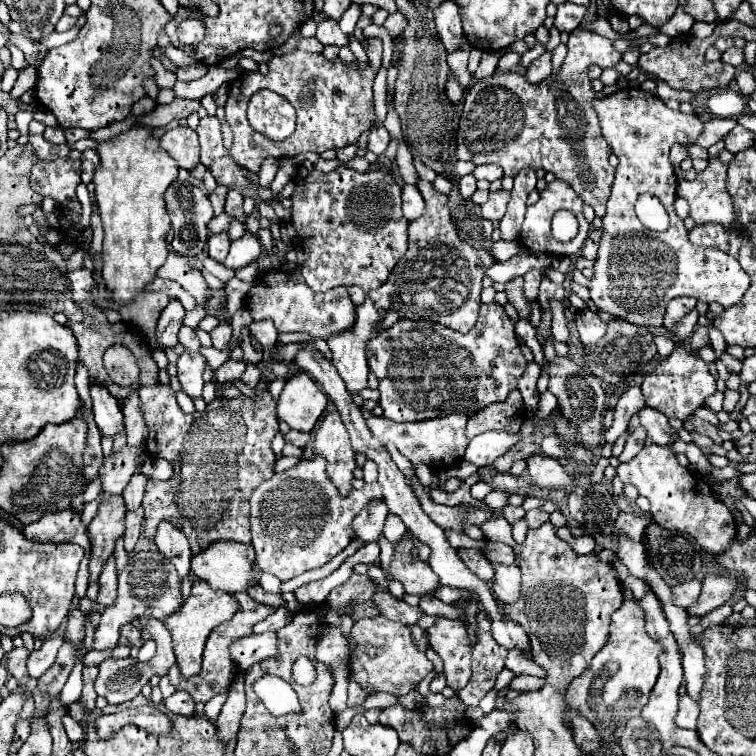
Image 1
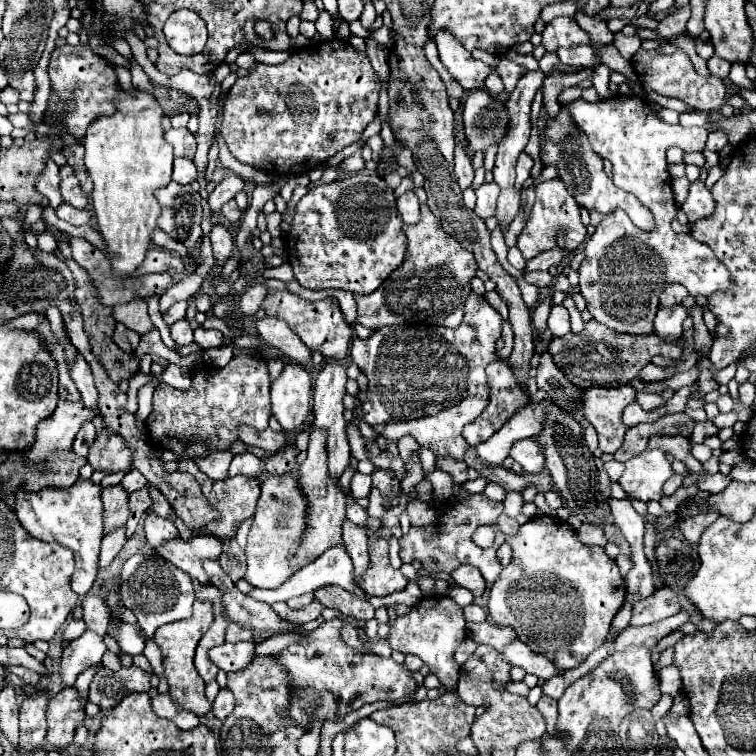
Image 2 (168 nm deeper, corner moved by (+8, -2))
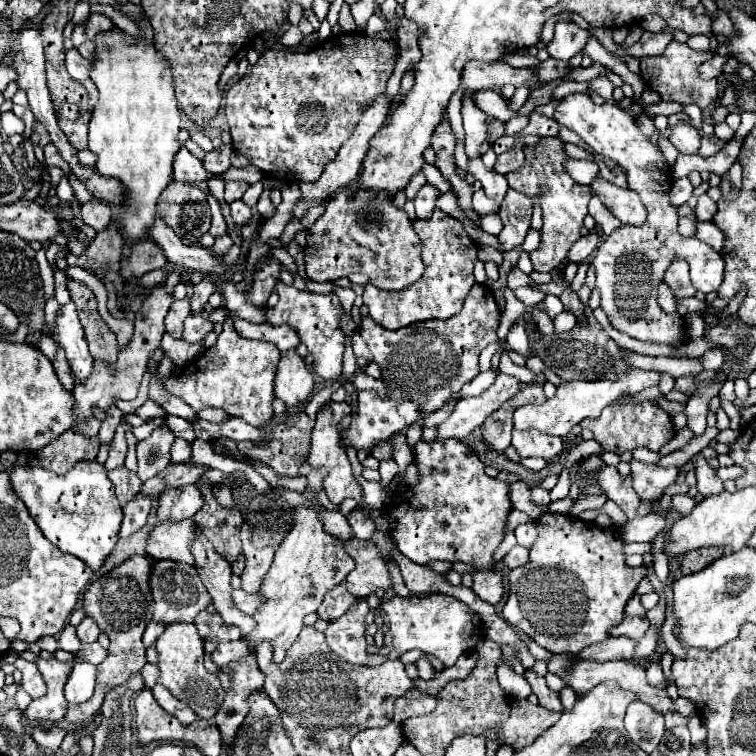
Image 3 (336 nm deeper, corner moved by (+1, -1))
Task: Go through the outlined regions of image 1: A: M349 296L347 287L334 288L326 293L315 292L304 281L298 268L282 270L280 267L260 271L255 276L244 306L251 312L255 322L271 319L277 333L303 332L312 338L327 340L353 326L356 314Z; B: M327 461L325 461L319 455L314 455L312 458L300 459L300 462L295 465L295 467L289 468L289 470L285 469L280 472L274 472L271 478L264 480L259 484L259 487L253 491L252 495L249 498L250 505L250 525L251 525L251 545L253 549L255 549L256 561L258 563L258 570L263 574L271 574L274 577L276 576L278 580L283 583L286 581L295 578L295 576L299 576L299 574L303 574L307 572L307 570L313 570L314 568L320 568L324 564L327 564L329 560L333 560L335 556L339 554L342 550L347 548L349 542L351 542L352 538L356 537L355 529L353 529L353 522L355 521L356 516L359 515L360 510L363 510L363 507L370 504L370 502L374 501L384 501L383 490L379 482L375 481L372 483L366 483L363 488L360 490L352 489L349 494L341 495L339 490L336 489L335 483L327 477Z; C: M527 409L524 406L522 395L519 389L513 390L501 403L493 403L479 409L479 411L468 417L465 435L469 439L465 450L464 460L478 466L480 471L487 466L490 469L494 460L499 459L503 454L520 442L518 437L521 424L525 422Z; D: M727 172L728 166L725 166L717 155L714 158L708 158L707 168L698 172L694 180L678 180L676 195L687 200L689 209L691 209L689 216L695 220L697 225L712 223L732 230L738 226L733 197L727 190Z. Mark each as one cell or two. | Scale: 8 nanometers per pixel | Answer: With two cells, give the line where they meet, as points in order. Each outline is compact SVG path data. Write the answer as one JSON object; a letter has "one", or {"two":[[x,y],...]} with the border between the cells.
{"A":"one","B":"one","C":{"two":[[517,434],[508,433],[503,430],[487,430],[478,433],[469,441]]},"D":"one"}

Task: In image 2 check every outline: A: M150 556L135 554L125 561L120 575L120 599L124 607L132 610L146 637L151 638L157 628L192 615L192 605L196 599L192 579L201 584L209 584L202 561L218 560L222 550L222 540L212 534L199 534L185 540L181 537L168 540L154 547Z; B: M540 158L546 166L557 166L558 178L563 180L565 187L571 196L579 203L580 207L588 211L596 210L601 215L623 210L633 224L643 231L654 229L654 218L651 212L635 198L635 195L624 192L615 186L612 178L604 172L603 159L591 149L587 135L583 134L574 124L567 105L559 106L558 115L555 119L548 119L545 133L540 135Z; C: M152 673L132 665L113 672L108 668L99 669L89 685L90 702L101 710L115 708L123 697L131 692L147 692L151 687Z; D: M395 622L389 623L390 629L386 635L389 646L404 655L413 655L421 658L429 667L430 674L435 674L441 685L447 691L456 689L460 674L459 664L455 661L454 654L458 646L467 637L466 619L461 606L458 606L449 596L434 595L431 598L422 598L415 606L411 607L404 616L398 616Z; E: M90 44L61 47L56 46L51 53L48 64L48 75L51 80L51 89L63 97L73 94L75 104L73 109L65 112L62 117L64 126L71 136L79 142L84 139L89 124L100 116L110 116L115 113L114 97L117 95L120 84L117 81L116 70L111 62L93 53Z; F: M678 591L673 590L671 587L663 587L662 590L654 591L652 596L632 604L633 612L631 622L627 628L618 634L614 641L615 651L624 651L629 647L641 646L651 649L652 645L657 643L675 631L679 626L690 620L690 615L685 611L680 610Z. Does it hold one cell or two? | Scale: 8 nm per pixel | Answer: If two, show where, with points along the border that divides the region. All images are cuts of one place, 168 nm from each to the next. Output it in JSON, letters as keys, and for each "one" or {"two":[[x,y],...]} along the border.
{"A":{"two":[[154,553],[184,570],[192,578]]},"B":"one","C":"one","D":"one","E":"one","F":{"two":[[680,611],[645,625],[630,625]]}}

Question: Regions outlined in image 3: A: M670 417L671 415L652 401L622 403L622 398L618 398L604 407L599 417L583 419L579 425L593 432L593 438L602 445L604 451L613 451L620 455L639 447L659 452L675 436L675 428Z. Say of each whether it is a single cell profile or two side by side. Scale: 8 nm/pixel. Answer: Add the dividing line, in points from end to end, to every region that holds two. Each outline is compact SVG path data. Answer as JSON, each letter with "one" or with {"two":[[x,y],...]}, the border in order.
{"A":"one"}

